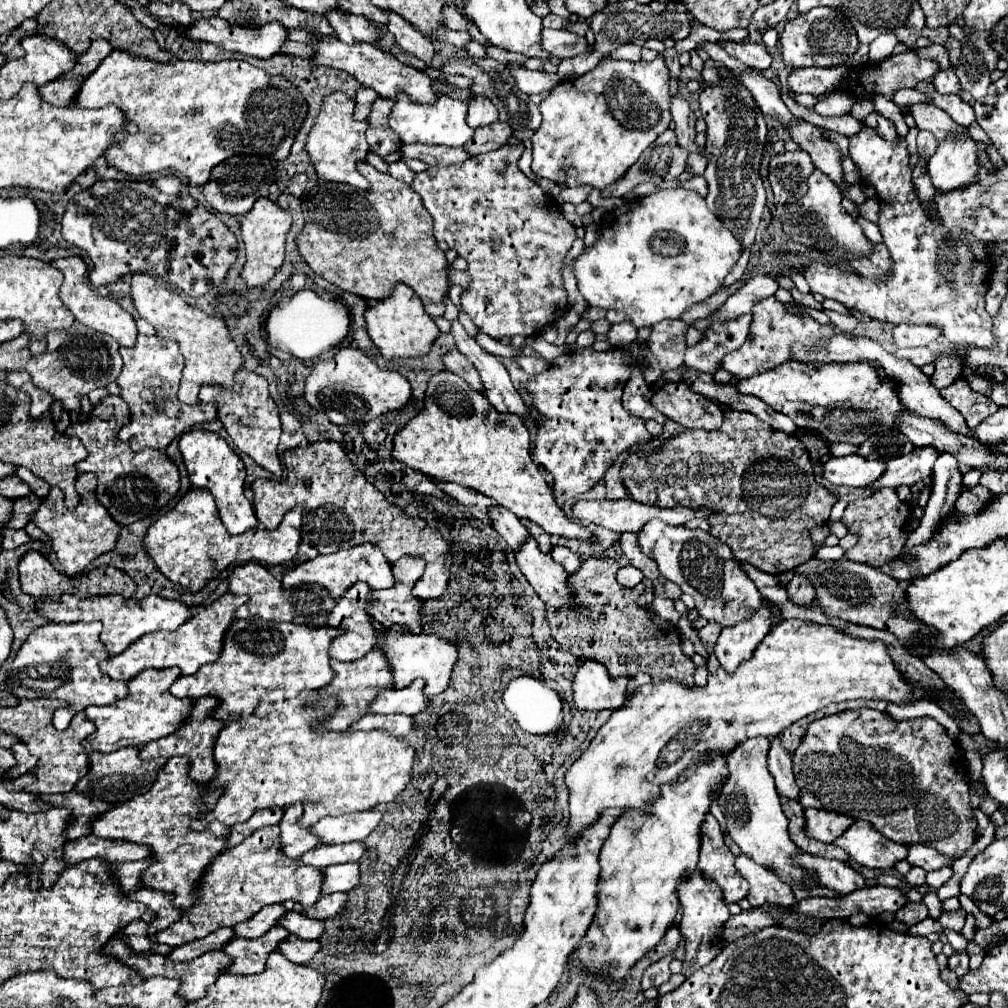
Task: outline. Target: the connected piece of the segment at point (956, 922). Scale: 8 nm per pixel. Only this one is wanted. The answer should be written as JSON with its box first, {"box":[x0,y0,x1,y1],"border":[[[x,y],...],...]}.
{"box":[938,907,966,931],"border":[[[960,907],[958,911],[950,911],[950,913],[942,911],[942,915],[938,917],[938,923],[940,923],[942,927],[946,927],[946,929],[962,931],[962,927],[964,927],[964,919],[966,919],[966,911]]]}

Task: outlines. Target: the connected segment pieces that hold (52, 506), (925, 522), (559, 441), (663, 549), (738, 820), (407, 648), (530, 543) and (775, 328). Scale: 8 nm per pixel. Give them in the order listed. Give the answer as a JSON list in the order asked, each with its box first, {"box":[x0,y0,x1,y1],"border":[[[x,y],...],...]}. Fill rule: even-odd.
[{"box":[30,487,120,577],"border":[[[52,487],[48,497],[42,499],[38,511],[30,515],[30,523],[34,523],[38,529],[42,529],[48,535],[52,543],[52,551],[56,553],[60,565],[64,567],[64,573],[70,577],[82,573],[92,559],[110,551],[120,531],[114,519],[110,519],[106,509],[96,501],[94,493],[82,493],[78,507],[74,511],[68,511],[64,505],[64,495],[58,487]]]},{"box":[900,453,964,555],"border":[[[942,453],[938,457],[938,461],[934,463],[932,491],[930,491],[928,505],[924,509],[924,517],[922,517],[918,529],[910,533],[900,555],[910,553],[916,545],[924,545],[934,537],[940,523],[954,509],[954,503],[962,491],[962,477],[964,477],[964,473],[958,469],[956,457],[950,453]]]},{"box":[528,347,652,503],"border":[[[586,347],[582,351],[570,351],[562,357],[554,359],[550,367],[530,377],[528,391],[534,399],[534,409],[540,413],[538,423],[538,435],[534,443],[534,457],[538,465],[548,469],[554,477],[554,495],[558,503],[564,503],[568,499],[574,499],[576,495],[582,495],[592,485],[602,481],[606,469],[616,459],[616,455],[630,445],[638,441],[648,441],[652,435],[644,427],[644,419],[630,415],[622,407],[622,389],[628,381],[630,373],[622,367],[622,349],[608,349],[608,351],[594,351],[592,347]]]},{"box":[638,521,764,627],"border":[[[650,521],[638,531],[638,545],[644,555],[656,561],[660,573],[668,581],[694,597],[696,609],[704,619],[714,621],[720,627],[732,627],[734,623],[750,619],[762,607],[764,599],[752,579],[738,567],[732,551],[710,533]]]},{"box":[718,737,816,885],"border":[[[754,737],[740,743],[734,751],[726,755],[728,777],[722,783],[718,801],[726,815],[728,831],[736,845],[742,849],[742,853],[750,855],[758,865],[772,869],[788,885],[792,879],[804,879],[808,885],[816,885],[816,881],[810,879],[806,871],[798,869],[798,865],[790,859],[790,855],[798,853],[798,847],[786,833],[786,815],[780,807],[780,795],[766,767],[768,749],[770,741],[766,737]]]},{"box":[376,627,458,697],"border":[[[398,627],[382,629],[384,633],[376,631],[376,643],[378,649],[386,655],[386,661],[390,663],[390,671],[394,677],[394,687],[406,687],[414,679],[424,679],[424,693],[428,697],[434,697],[442,693],[450,681],[452,667],[458,659],[456,643],[438,639],[436,635],[404,635]]]},{"box":[514,537,574,607],"border":[[[528,537],[514,555],[520,571],[526,575],[528,583],[534,587],[546,607],[574,607],[574,603],[570,601],[570,589],[566,585],[568,573],[548,553],[542,553],[538,549],[534,537]]]},{"box":[722,297,834,379],"border":[[[776,297],[762,299],[762,303],[754,307],[752,315],[754,319],[750,325],[750,335],[754,337],[754,341],[752,343],[746,341],[738,351],[726,355],[726,359],[722,361],[722,369],[726,369],[736,379],[746,379],[790,361],[790,345],[794,341],[812,345],[816,339],[828,339],[830,335],[834,335],[832,325],[820,325],[812,317],[798,317],[798,315],[786,313],[786,307]]]}]

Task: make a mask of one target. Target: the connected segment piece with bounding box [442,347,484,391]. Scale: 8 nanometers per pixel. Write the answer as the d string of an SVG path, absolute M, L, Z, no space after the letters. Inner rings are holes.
M456 347L446 351L446 355L442 355L442 361L444 361L444 367L448 371L456 373L458 377L462 377L470 387L474 387L476 391L484 389L482 387L482 379L478 379L478 371L474 371L474 365Z

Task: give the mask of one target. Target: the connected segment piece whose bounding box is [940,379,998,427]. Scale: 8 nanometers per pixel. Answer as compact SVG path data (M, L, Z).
M954 381L950 387L940 389L940 395L956 409L962 413L962 417L966 419L968 427L976 427L978 423L982 423L988 415L992 415L994 411L998 411L998 405L988 399L986 395L978 395L976 391L970 391L970 387L966 387L964 381Z

